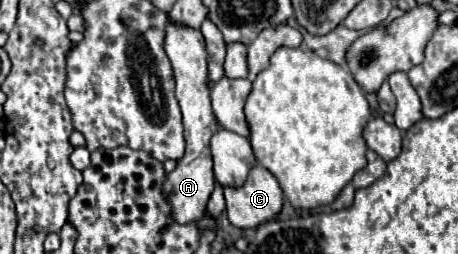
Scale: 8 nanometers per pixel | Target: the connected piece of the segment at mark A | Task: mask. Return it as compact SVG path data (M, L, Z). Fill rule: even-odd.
M167 22L165 30L165 52L171 60L175 82L177 82L177 100L183 112L183 128L187 150L185 156L177 162L177 168L167 174L163 182L163 194L171 204L171 218L177 224L189 224L203 216L203 208L207 206L209 194L213 190L213 162L209 152L209 138L217 132L217 122L209 102L209 86L207 86L207 52L203 44L203 34L197 28L187 28L183 24Z

